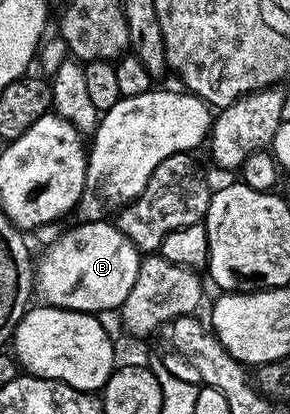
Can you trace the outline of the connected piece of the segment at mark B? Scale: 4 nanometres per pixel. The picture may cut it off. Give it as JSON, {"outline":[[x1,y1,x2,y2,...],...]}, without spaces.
{"outline":[[104,219,102,221,83,221,72,227,68,233,63,233,47,250,43,253,43,258,38,258,37,264,34,266,35,271,35,287,34,292,38,299,44,306,51,306,53,308,72,309,75,312,85,312,94,315,103,315,106,309,118,310,125,303,125,299,129,295,129,291,133,291,133,283,137,283,137,271,139,270,139,262,141,260,141,250,129,240,128,237,120,231,118,224,112,223,110,220]]}

